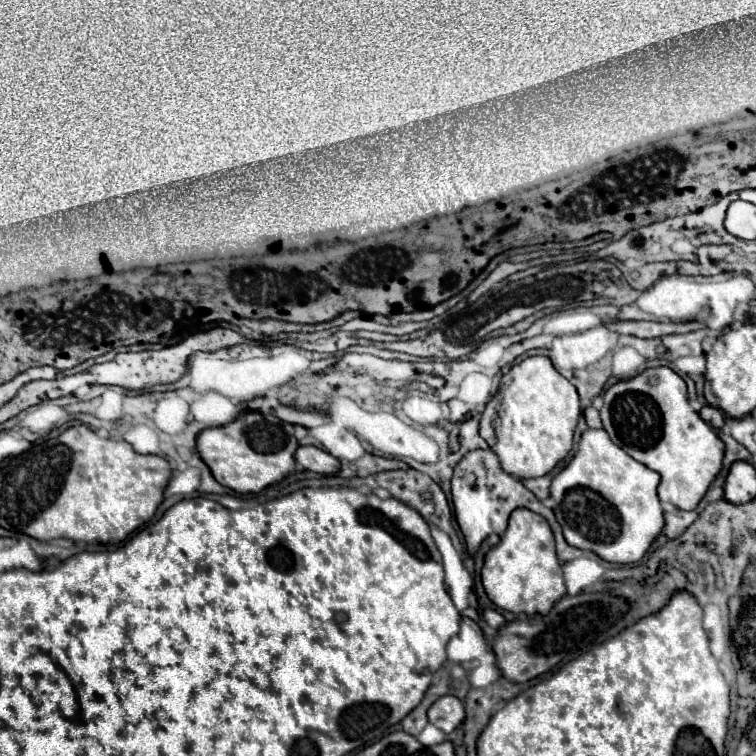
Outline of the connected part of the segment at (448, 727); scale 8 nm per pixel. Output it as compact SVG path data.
M440 696L430 708L428 708L428 720L450 734L454 728L458 728L464 722L464 704L456 696Z

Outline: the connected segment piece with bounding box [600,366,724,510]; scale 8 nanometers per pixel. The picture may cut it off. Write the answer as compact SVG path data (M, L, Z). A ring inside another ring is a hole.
M666 366L648 368L642 374L634 376L632 380L622 380L610 386L602 398L604 398L604 406L600 408L600 416L610 440L616 446L620 446L628 456L632 456L634 460L646 464L650 470L660 474L658 498L662 502L670 502L680 510L694 510L722 468L724 442L688 404L684 380Z

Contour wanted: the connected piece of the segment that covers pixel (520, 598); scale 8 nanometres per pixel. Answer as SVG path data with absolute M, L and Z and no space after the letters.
M516 508L510 514L508 528L502 534L500 542L484 556L482 584L488 598L498 608L514 614L550 612L552 604L556 604L556 600L566 594L562 566L556 558L554 548L554 534L540 514L528 508Z

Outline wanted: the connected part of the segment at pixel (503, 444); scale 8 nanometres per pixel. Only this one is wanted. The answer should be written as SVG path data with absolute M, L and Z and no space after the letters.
M530 356L512 366L496 396L486 404L480 436L500 458L502 470L516 478L536 478L552 472L572 448L572 434L582 414L576 388L556 372L550 358Z

